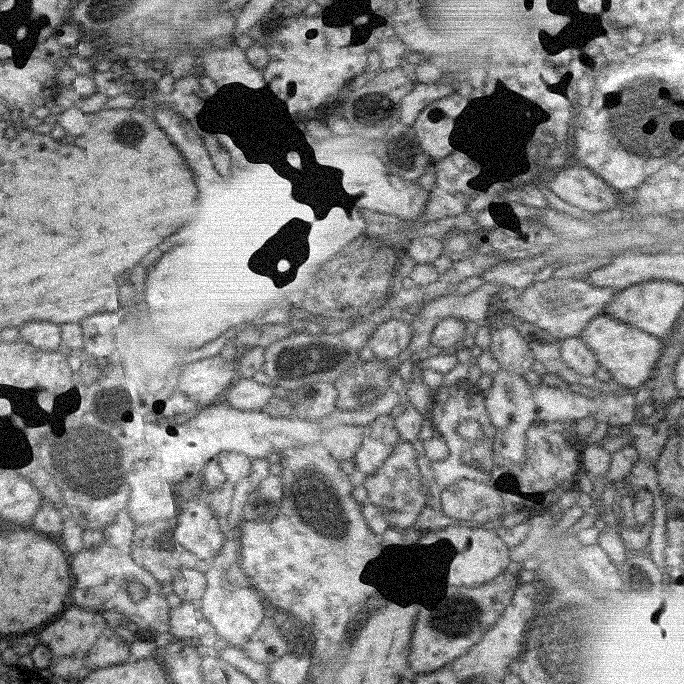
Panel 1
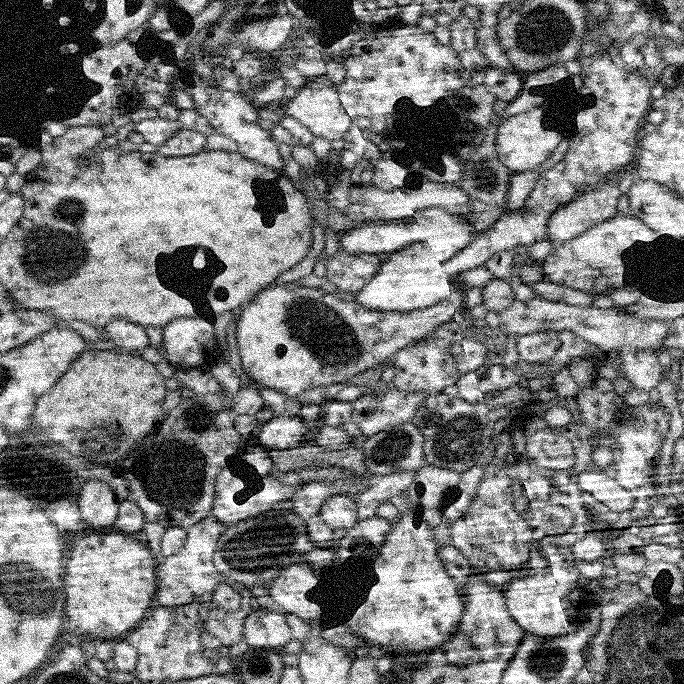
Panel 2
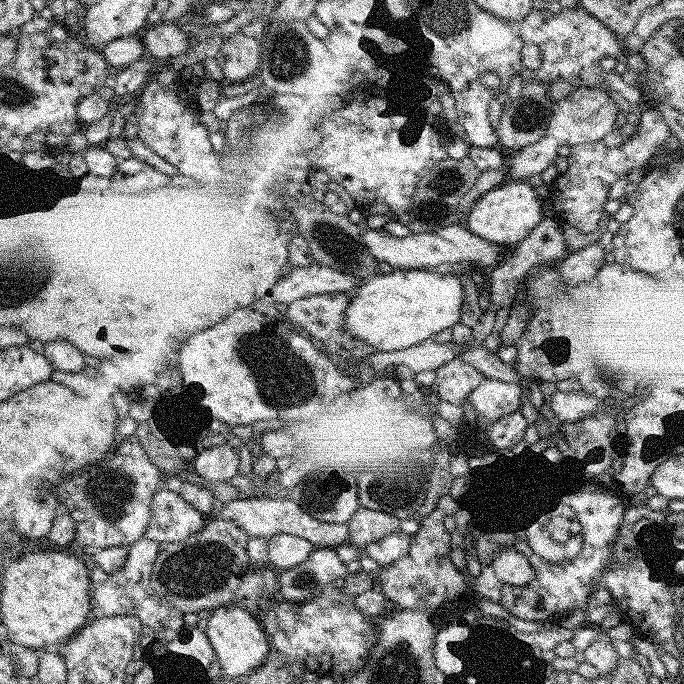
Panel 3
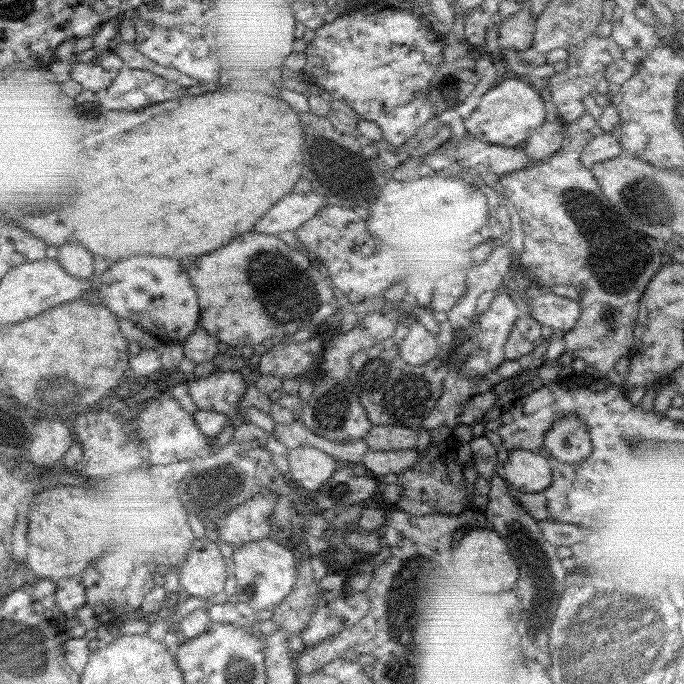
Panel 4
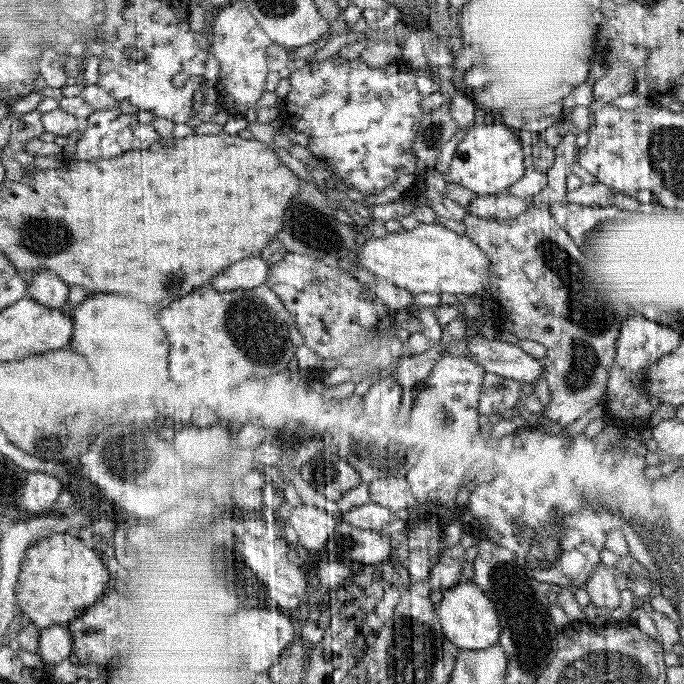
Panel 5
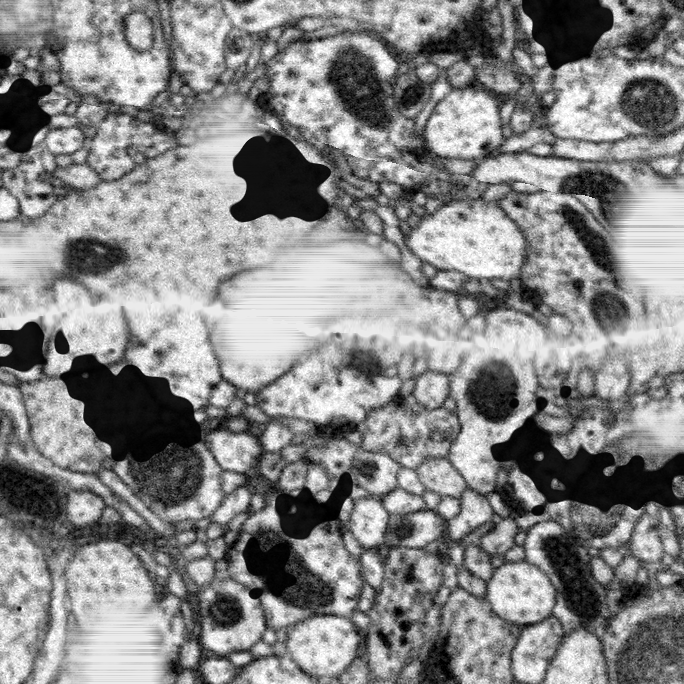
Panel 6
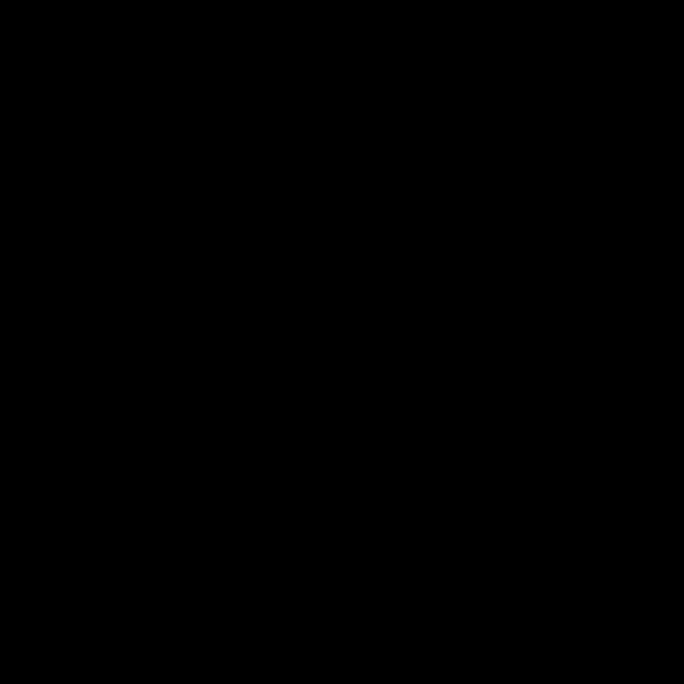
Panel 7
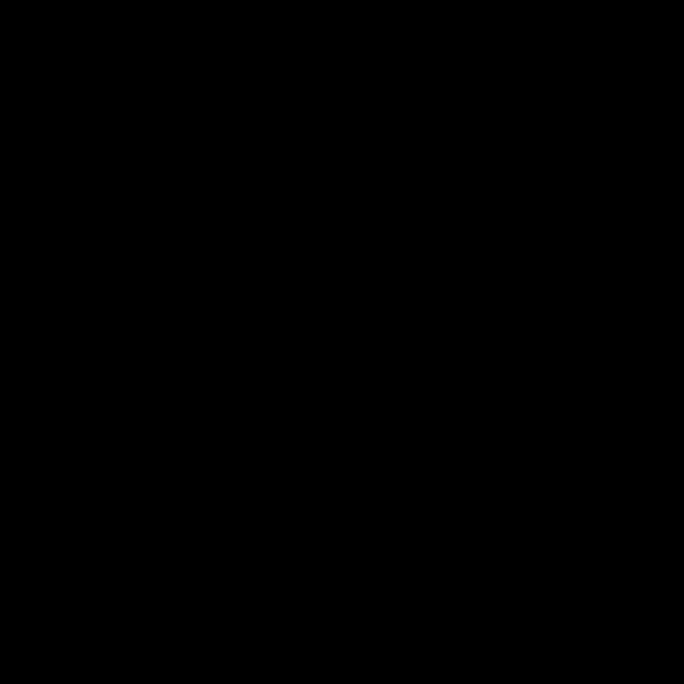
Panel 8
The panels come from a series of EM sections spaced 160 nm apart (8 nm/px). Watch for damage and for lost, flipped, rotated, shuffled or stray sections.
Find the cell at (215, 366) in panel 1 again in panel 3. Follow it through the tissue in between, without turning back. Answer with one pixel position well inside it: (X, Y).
(218, 464)

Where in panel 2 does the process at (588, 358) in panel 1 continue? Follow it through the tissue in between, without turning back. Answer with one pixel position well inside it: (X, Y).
(640, 366)

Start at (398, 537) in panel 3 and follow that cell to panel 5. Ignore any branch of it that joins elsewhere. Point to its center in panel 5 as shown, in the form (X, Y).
(371, 518)

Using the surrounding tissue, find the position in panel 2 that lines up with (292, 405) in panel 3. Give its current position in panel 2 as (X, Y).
(346, 369)

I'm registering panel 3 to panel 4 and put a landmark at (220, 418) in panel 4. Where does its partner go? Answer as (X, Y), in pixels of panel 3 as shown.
(208, 494)

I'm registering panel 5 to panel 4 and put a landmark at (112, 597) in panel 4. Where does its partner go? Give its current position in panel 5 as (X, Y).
(101, 648)

